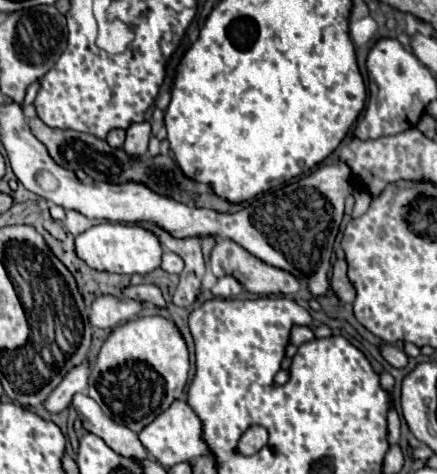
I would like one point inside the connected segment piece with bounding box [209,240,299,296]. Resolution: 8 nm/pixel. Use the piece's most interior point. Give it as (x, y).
(227, 257)

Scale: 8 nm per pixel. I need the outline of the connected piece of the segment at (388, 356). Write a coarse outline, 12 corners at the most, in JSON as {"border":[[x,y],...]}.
{"border":[[393,344],[379,346],[393,368],[407,366],[407,354]]}

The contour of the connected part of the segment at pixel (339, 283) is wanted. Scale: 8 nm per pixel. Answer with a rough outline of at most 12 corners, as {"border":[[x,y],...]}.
{"border":[[347,262],[333,264],[331,288],[343,304],[353,304],[355,288]]}

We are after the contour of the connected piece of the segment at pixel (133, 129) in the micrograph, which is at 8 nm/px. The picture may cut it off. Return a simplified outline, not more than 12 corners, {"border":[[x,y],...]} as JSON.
{"border":[[149,122],[131,124],[123,150],[129,156],[145,156]]}

